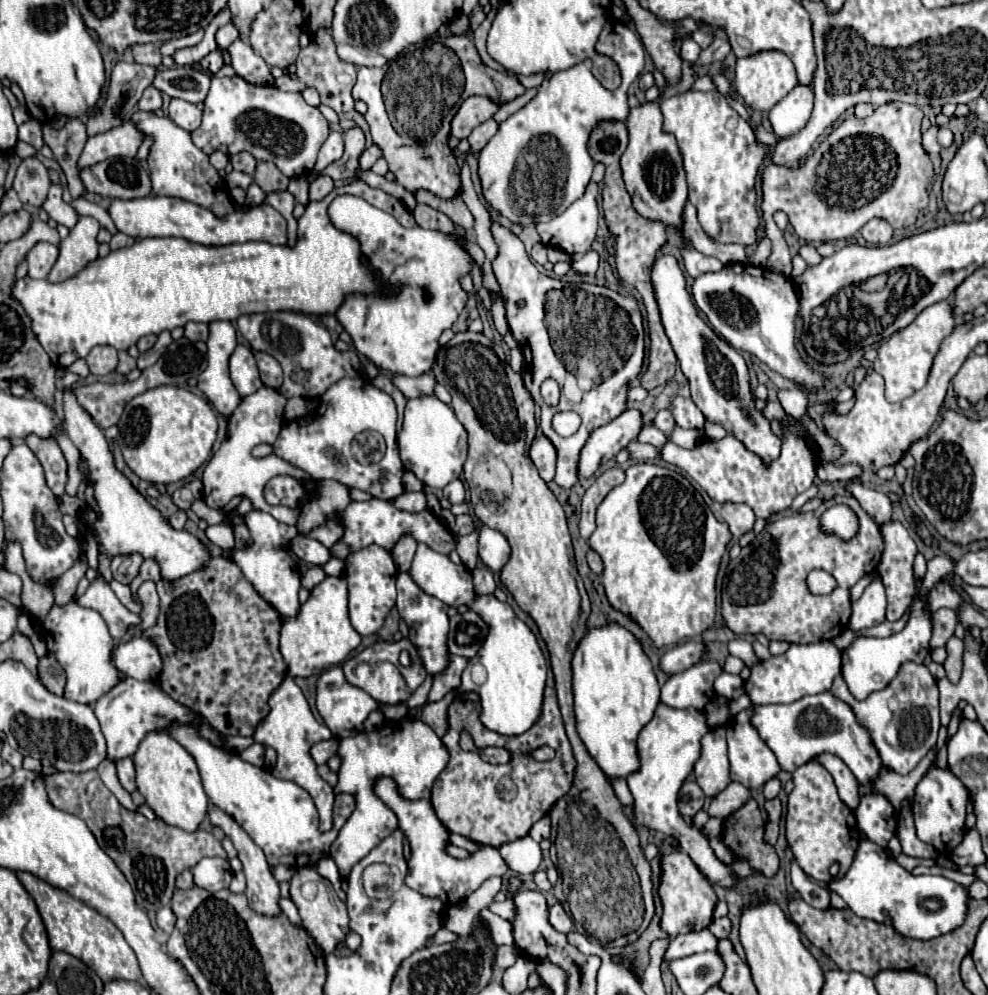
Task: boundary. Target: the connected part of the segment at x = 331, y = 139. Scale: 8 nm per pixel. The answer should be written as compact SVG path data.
M333 131L333 133L327 137L327 141L323 143L321 151L319 151L315 169L317 169L317 171L325 169L329 163L341 159L341 155L343 155L343 135L337 133L337 131Z

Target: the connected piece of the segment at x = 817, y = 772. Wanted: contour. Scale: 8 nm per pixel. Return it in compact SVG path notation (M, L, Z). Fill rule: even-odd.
M809 761L801 765L793 773L793 791L789 795L787 803L787 843L799 863L799 867L815 881L829 883L833 877L829 875L829 867L833 863L839 863L839 875L843 877L853 861L855 849L859 845L859 833L857 833L857 821L853 811L839 799L835 781L831 773L815 763Z

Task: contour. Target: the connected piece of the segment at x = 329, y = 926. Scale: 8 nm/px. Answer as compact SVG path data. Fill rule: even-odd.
M305 867L295 871L293 879L291 879L291 899L299 909L299 915L303 919L303 929L315 939L315 943L325 951L325 953L333 953L337 943L343 943L345 935L349 933L349 917L347 917L347 907L345 903L335 895L335 891L331 889L329 881L325 881L313 867ZM305 887L313 887L313 893L303 891Z

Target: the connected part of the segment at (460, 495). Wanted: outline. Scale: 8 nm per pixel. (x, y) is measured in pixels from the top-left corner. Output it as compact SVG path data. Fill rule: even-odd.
M459 479L451 481L449 485L443 487L443 495L451 501L451 503L463 503L465 501L465 487Z

